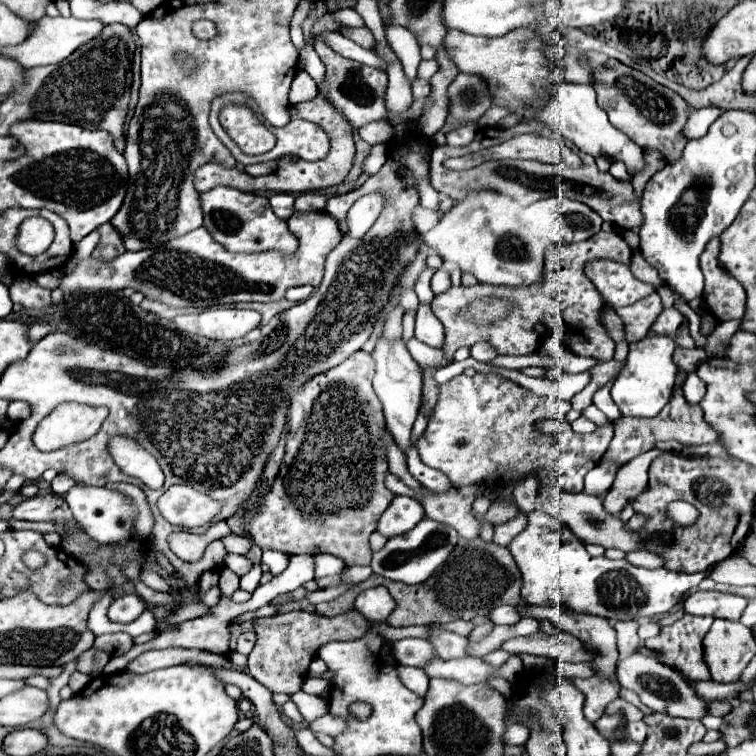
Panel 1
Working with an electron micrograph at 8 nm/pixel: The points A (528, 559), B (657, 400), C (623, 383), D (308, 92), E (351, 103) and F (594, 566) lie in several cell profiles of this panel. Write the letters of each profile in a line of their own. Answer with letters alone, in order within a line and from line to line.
A F
B C
D
E

